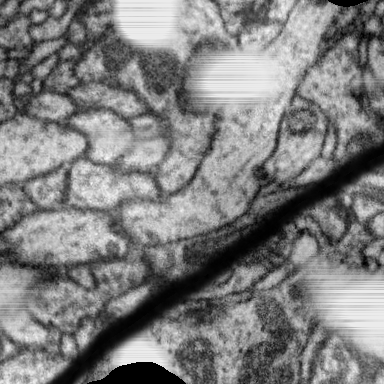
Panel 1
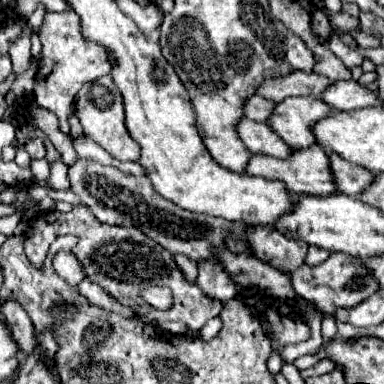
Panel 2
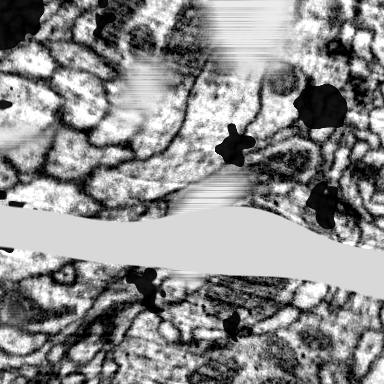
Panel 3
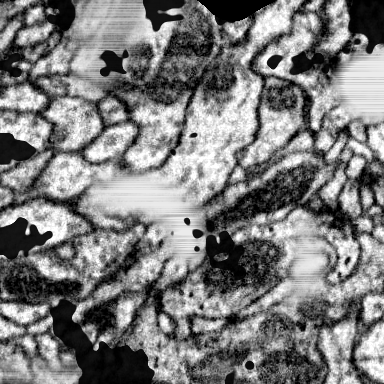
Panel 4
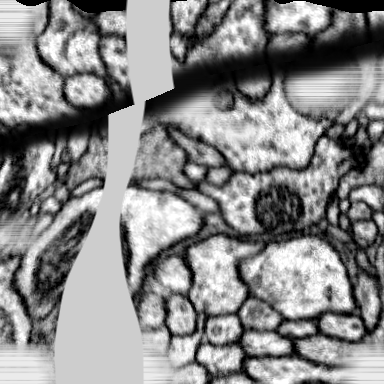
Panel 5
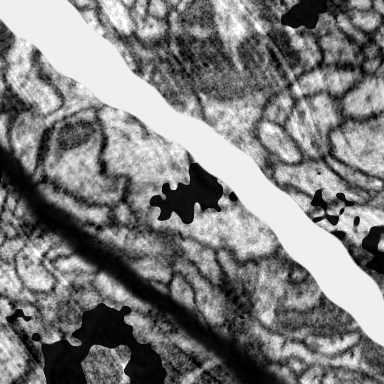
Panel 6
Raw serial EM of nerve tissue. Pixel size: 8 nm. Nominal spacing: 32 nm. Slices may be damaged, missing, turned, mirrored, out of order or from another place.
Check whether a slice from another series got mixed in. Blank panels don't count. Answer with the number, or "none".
5

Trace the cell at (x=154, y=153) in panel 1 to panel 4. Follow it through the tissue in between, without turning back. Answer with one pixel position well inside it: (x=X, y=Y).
(x=111, y=146)

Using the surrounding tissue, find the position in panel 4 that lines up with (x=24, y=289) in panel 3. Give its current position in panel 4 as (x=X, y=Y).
(x=26, y=265)

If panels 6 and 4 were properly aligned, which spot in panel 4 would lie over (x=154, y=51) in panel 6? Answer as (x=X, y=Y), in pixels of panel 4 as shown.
(x=231, y=53)

